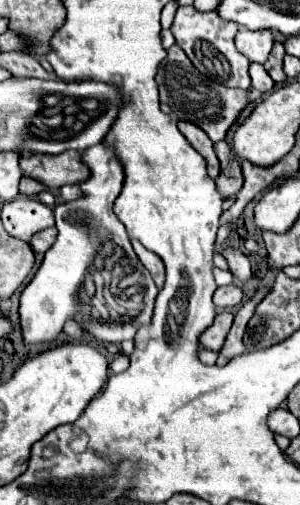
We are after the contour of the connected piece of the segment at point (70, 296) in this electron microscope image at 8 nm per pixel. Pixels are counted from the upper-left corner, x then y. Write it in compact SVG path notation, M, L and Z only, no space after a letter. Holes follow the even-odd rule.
M96 144L88 150L84 150L82 156L84 156L84 162L88 164L88 168L92 168L92 176L88 178L88 182L78 184L86 192L86 196L82 196L80 200L74 200L74 202L66 202L54 210L56 228L58 228L56 244L46 252L40 270L36 272L36 276L24 288L24 292L20 296L20 324L22 324L22 336L28 344L54 342L58 338L58 334L62 332L62 326L70 314L80 320L84 318L80 300L78 300L78 290L104 240L112 240L114 244L120 244L124 254L128 258L132 258L134 262L138 262L136 254L130 246L126 228L120 224L120 220L116 220L116 216L112 212L114 200L118 198L122 184L124 184L124 168L122 168L114 148L106 146L106 144ZM76 210L84 212L88 224L82 226L82 224L68 222L70 214L74 214Z

